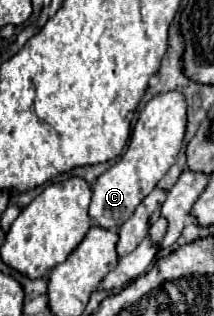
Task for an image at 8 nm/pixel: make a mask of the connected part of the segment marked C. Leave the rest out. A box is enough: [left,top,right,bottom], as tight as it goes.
[89,91,187,231]

